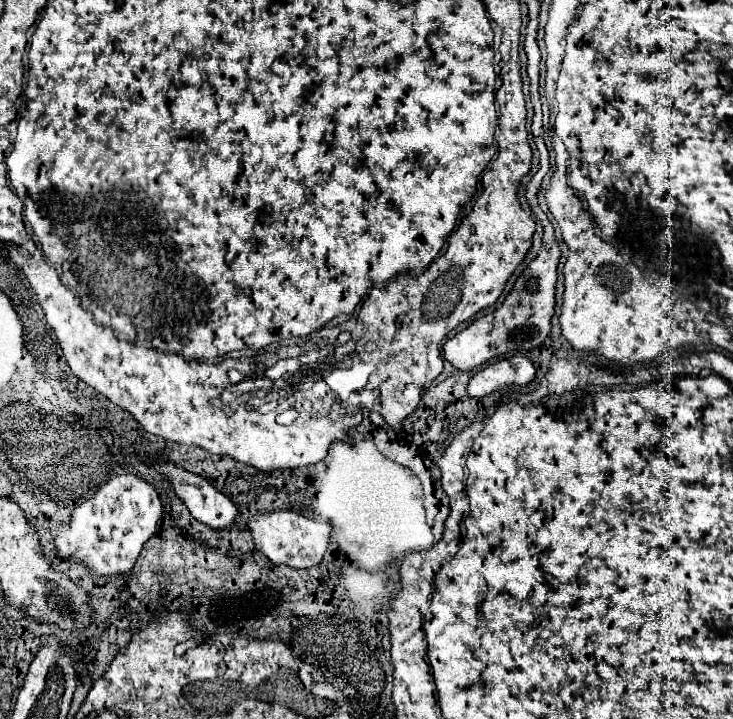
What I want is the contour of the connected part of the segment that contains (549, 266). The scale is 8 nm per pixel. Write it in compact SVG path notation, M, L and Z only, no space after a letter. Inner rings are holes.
M541 153L541 165L539 171L533 175L533 179L525 187L525 199L529 201L531 211L537 215L537 219L543 225L543 245L541 251L537 253L535 259L529 261L527 269L519 275L515 281L511 293L505 297L505 301L499 309L495 309L489 315L483 315L479 321L473 321L469 327L465 327L461 333L457 333L453 339L449 339L443 347L445 359L451 361L457 369L471 371L473 367L479 367L487 363L493 357L501 357L509 351L529 351L535 347L541 347L545 337L549 335L551 329L551 317L553 317L553 307L555 307L555 281L557 281L557 265L561 257L561 247L555 241L553 227L547 221L545 213L537 205L537 191L541 185L541 179L549 171L549 153ZM535 279L535 285L531 281Z

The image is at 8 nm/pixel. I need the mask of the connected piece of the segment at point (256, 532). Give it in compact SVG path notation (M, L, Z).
M273 511L257 515L249 521L249 527L253 531L255 547L265 553L273 565L287 565L293 569L309 569L321 565L331 541L329 523L317 523L295 511Z

